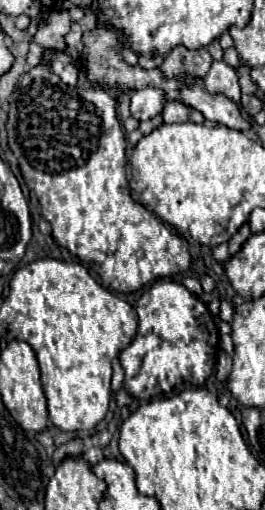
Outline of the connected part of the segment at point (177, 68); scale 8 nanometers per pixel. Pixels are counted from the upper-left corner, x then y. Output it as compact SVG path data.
M182 45L174 47L172 53L162 63L162 71L166 77L176 75L192 75L192 77L204 77L212 65L212 55L206 47L202 49L186 49Z

